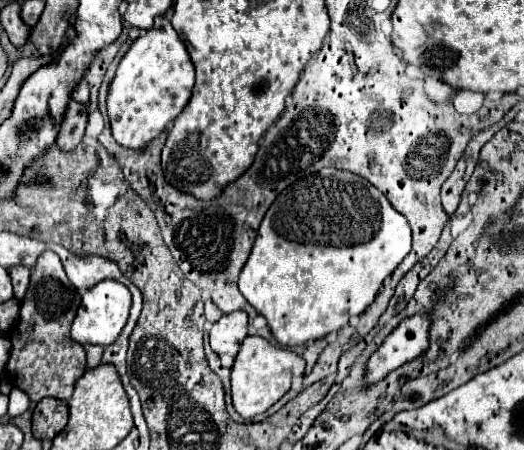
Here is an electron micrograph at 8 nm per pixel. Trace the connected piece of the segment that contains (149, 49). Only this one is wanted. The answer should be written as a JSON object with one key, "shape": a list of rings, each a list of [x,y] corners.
{"shape":[[[156,17],[154,27],[142,31],[118,65],[108,93],[108,115],[114,139],[132,149],[142,149],[186,107],[194,87],[194,65],[184,41],[166,17]]]}

